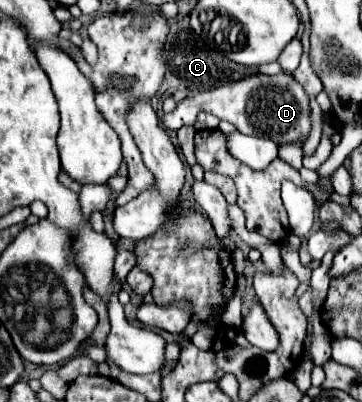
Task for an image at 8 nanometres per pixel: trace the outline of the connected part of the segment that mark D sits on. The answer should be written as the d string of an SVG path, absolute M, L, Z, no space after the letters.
M252 74L242 80L224 82L222 86L212 88L212 92L192 90L190 96L180 100L176 108L166 118L162 118L162 126L168 128L168 132L176 132L184 124L194 124L200 112L208 112L222 120L228 120L242 134L258 136L258 138L266 136L268 140L274 140L278 146L288 142L304 144L310 134L308 94L292 74L276 74L276 76Z

